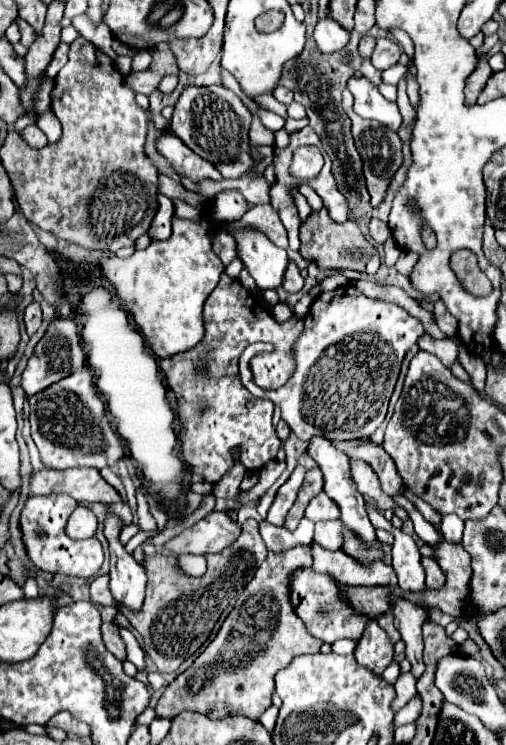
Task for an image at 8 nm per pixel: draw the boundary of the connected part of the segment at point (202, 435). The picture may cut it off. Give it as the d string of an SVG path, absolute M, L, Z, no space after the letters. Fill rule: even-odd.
M220 275L216 289L204 303L204 337L202 341L184 351L176 353L168 359L162 359L160 367L166 375L168 387L178 397L178 417L180 417L180 443L184 451L184 461L192 469L192 473L200 473L206 481L220 481L226 469L234 463L232 449L238 449L238 461L256 471L264 467L268 461L276 459L276 453L282 441L276 435L272 425L274 405L266 399L254 397L242 383L238 373L238 359L244 349L252 343L272 343L274 347L284 347L284 351L292 349L296 335L300 335L302 319L290 317L288 321L276 321L268 311L264 311L250 291L238 283L238 279ZM208 353L206 361L206 379L196 379L194 367L200 363L202 355Z

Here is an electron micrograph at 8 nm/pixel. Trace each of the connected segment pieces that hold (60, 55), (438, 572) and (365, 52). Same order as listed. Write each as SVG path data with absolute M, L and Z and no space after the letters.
M60 42L55 53L52 61L50 62L50 67L48 67L48 77L50 79L54 79L56 75L58 75L58 71L68 63L68 53L70 45L64 42Z
M428 557L422 559L422 565L426 569L426 585L428 585L428 589L434 589L434 591L442 589L444 583L446 583L446 573L440 569L440 565L434 559L428 559Z
M364 35L362 39L360 39L360 45L358 45L358 51L360 51L360 55L364 57L364 59L370 59L370 55L374 50L374 43L376 43L376 39L371 37L370 35Z

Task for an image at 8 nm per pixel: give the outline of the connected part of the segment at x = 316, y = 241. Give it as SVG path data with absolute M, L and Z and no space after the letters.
M322 209L318 213L312 213L306 223L300 227L300 253L308 261L316 261L320 267L334 267L334 269L354 269L362 273L376 273L380 267L380 255L374 249L372 243L364 239L356 223L334 223L328 213Z

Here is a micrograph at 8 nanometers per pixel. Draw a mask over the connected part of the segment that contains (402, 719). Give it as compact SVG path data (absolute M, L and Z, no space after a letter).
M414 695L414 697L402 707L402 711L396 713L396 717L394 717L394 728L400 727L400 725L404 725L404 723L414 723L414 721L418 719L418 715L420 715L420 697Z

